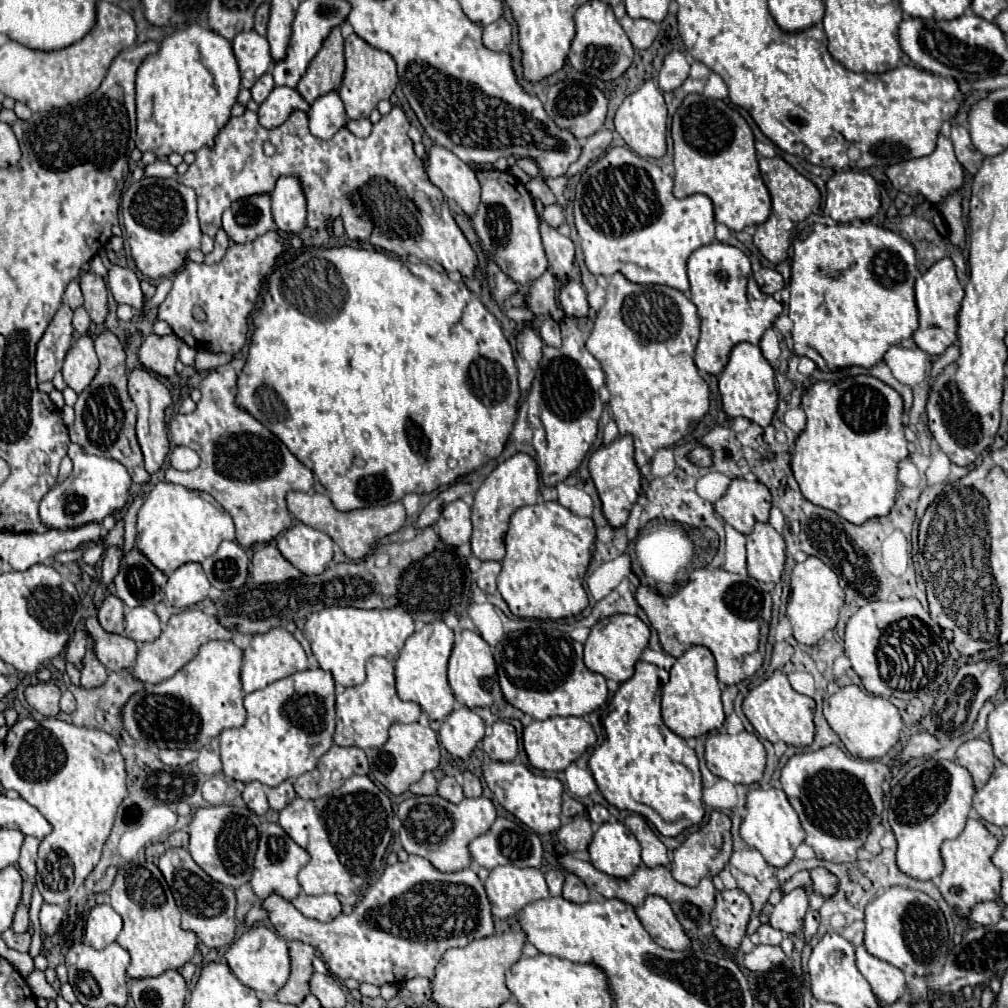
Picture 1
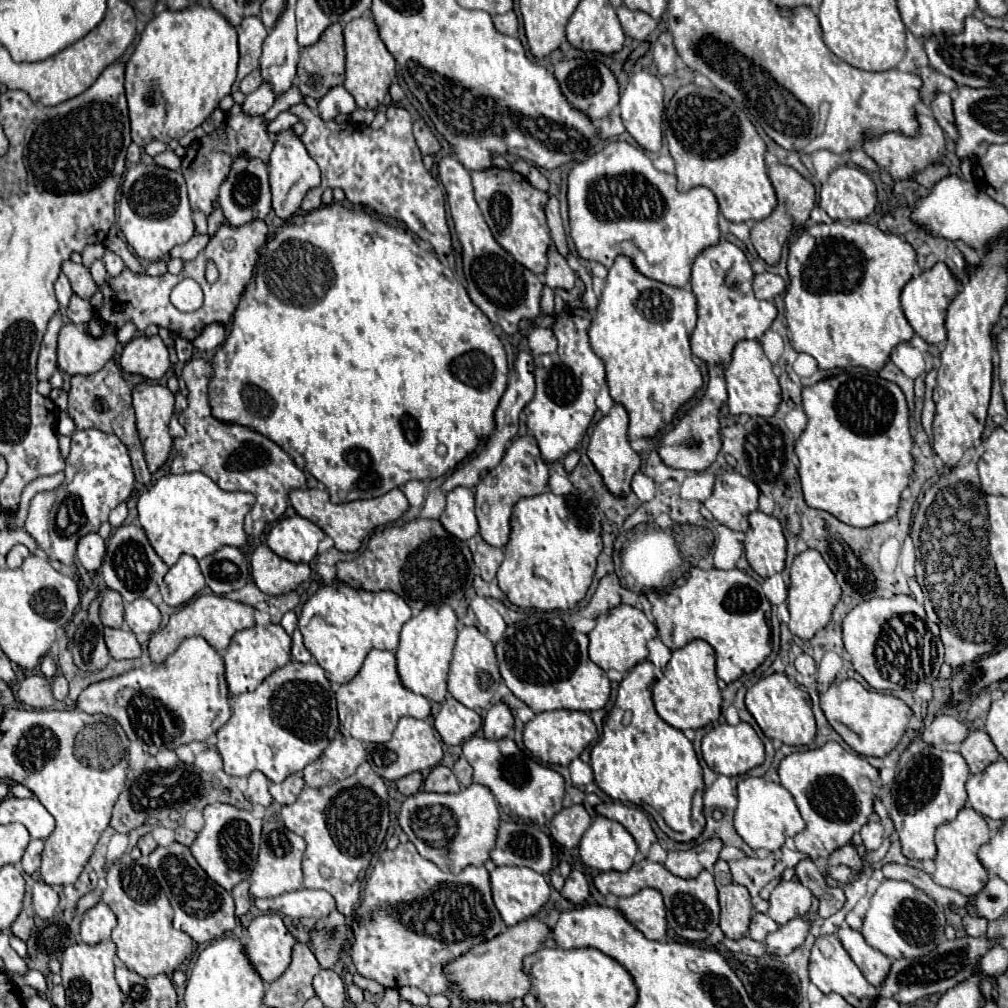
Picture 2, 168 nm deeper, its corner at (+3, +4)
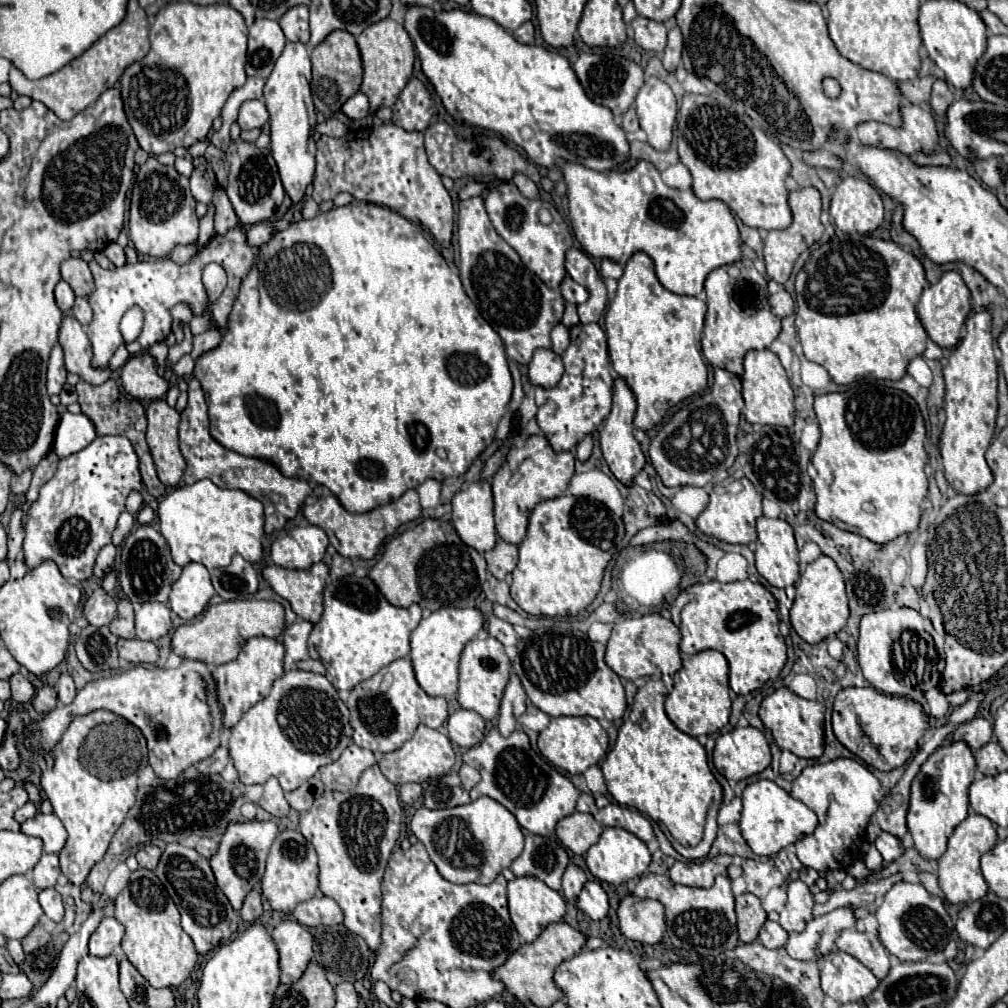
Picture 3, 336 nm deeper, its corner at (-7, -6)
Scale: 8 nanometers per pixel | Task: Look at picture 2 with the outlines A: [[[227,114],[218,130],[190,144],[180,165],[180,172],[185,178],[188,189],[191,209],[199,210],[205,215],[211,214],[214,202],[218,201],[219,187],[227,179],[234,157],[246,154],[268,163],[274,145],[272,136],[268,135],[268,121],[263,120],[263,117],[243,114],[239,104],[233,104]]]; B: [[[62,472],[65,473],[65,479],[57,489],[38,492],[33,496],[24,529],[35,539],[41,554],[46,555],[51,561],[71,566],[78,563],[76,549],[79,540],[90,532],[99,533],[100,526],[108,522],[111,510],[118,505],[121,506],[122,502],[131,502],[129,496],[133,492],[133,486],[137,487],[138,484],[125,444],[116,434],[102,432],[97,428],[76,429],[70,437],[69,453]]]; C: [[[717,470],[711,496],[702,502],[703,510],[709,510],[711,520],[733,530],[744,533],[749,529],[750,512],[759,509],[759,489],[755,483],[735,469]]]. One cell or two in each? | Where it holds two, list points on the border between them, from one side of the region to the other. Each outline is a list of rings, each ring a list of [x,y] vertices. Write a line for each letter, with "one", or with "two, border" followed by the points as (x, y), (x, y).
A: one
B: one
C: one

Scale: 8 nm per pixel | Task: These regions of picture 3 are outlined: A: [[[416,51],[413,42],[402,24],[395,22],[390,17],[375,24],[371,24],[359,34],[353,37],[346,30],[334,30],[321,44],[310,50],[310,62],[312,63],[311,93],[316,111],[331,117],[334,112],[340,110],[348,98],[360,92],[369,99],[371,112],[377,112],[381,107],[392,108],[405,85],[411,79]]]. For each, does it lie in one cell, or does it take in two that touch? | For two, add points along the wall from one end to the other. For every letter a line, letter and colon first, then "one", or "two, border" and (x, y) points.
A: two, border (356, 37), (355, 41), (362, 68), (360, 90)

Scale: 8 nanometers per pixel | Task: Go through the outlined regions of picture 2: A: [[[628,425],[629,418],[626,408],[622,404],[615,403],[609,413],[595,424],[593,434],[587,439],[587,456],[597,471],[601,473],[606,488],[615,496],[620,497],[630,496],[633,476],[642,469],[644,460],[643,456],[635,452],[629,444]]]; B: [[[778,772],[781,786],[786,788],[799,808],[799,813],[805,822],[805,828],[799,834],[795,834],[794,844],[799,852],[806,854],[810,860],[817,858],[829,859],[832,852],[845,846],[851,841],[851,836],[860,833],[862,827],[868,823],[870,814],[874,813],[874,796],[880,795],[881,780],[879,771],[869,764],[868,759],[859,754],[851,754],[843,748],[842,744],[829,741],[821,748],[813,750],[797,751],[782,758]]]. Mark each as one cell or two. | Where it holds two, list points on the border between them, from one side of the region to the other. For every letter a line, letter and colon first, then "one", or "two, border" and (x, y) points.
A: one
B: one

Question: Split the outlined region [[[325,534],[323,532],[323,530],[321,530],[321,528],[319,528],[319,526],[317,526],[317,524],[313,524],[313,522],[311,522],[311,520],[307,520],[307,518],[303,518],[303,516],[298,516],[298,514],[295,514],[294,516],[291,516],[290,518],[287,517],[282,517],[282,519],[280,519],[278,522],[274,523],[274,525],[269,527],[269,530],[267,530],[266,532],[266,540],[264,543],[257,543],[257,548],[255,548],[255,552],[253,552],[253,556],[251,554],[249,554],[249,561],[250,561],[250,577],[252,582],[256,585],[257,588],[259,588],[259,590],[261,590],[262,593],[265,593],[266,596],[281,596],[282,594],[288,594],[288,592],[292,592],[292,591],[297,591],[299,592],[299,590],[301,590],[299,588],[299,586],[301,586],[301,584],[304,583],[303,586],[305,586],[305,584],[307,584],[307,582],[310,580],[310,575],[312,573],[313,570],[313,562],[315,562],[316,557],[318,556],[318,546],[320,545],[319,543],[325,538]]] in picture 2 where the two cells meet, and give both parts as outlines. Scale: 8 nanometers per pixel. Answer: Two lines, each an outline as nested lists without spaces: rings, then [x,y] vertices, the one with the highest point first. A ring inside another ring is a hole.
[[[295,514],[290,518],[282,517],[270,526],[265,543],[279,558],[313,564],[319,543],[325,536],[317,524]]]
[[[257,543],[257,548],[255,548],[255,552],[253,552],[253,556],[249,554],[249,561],[250,561],[250,577],[252,582],[256,585],[259,590],[261,590],[262,593],[265,593],[266,596],[281,596],[282,594],[288,594],[288,592],[301,590],[299,586],[304,583],[307,584],[307,582],[310,580],[310,575],[313,570],[313,566],[310,563],[303,563],[303,562],[290,562],[290,560],[285,560],[283,558],[279,558],[269,546],[266,546],[266,543]]]

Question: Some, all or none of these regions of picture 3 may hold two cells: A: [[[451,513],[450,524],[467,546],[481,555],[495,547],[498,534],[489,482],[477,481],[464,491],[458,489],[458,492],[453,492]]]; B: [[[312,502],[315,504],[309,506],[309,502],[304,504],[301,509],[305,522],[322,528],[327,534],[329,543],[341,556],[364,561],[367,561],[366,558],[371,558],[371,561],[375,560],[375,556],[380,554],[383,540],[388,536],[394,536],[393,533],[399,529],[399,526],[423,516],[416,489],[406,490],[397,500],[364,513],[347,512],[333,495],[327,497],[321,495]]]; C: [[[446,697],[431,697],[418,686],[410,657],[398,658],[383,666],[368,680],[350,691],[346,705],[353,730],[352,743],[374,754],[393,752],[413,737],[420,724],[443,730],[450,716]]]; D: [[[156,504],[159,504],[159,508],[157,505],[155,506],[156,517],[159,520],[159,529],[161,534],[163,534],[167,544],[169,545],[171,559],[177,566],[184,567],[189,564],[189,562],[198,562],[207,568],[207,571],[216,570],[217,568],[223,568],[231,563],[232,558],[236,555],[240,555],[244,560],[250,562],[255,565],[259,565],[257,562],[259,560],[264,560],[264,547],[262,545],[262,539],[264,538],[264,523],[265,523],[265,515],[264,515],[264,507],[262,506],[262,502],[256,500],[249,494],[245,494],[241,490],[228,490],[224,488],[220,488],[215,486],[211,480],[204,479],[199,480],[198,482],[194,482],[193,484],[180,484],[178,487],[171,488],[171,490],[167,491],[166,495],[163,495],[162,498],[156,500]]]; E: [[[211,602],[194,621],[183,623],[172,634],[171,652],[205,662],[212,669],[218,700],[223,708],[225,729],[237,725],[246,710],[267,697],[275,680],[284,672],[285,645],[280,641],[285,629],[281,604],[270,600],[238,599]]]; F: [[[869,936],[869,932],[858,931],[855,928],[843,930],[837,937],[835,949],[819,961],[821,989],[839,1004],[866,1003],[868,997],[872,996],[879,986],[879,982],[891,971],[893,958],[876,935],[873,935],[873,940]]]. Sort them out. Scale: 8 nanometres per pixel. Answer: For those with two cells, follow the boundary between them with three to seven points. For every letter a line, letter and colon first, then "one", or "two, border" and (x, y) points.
A: one
B: one
C: one
D: one
E: two, border (279, 639), (264, 635), (254, 635), (237, 651), (235, 657), (211, 668)
F: two, border (835, 949), (841, 949), (856, 957), (879, 981)

